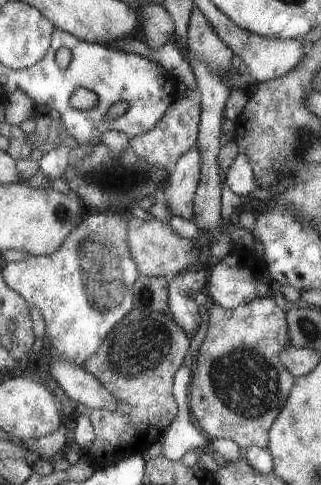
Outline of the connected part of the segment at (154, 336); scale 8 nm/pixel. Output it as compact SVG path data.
M132 309L106 336L102 347L85 361L83 368L119 401L116 411L98 408L90 413L95 440L81 451L92 463L98 461L95 469L130 454L142 454L174 421L178 408L172 391L173 377L186 359L189 343L187 333L164 312Z

